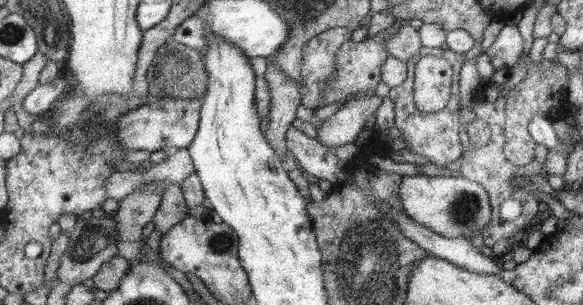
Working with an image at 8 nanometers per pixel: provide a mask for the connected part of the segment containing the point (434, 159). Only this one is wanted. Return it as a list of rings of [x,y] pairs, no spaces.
[[[447,49],[442,57],[452,65],[454,71],[454,82],[451,86],[451,97],[447,105],[440,112],[422,112],[415,105],[413,97],[413,81],[404,81],[404,86],[398,85],[391,88],[389,97],[395,106],[394,127],[401,132],[400,140],[406,142],[406,149],[411,150],[418,156],[426,156],[430,163],[438,167],[446,167],[449,163],[460,161],[463,151],[460,142],[460,120],[458,112],[460,110],[459,74],[462,65],[465,63],[466,55]]]

